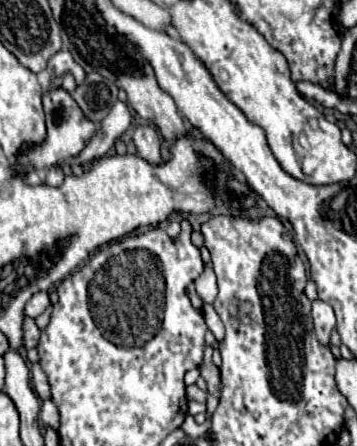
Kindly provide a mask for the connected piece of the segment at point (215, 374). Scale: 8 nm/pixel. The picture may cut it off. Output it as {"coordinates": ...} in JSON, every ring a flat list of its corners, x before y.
{"coordinates":[[207,346,207,348,205,348,203,364,201,364,201,368,199,368,199,370,201,370,201,376,205,378,207,388,209,388,207,412,205,412,207,420,211,418,211,414,215,412,215,406,217,406,217,402,219,402,219,368,211,362,211,352,213,352,213,348,211,348,211,346]]}

